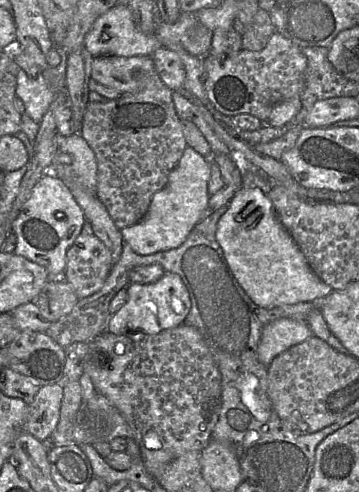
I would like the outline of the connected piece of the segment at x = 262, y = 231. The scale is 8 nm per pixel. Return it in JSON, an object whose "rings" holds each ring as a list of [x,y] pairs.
{"rings":[[[245,185],[234,194],[227,211],[217,223],[216,239],[234,277],[250,299],[260,307],[274,308],[322,301],[333,290],[311,269],[299,246],[278,219],[271,200],[256,186]]]}

